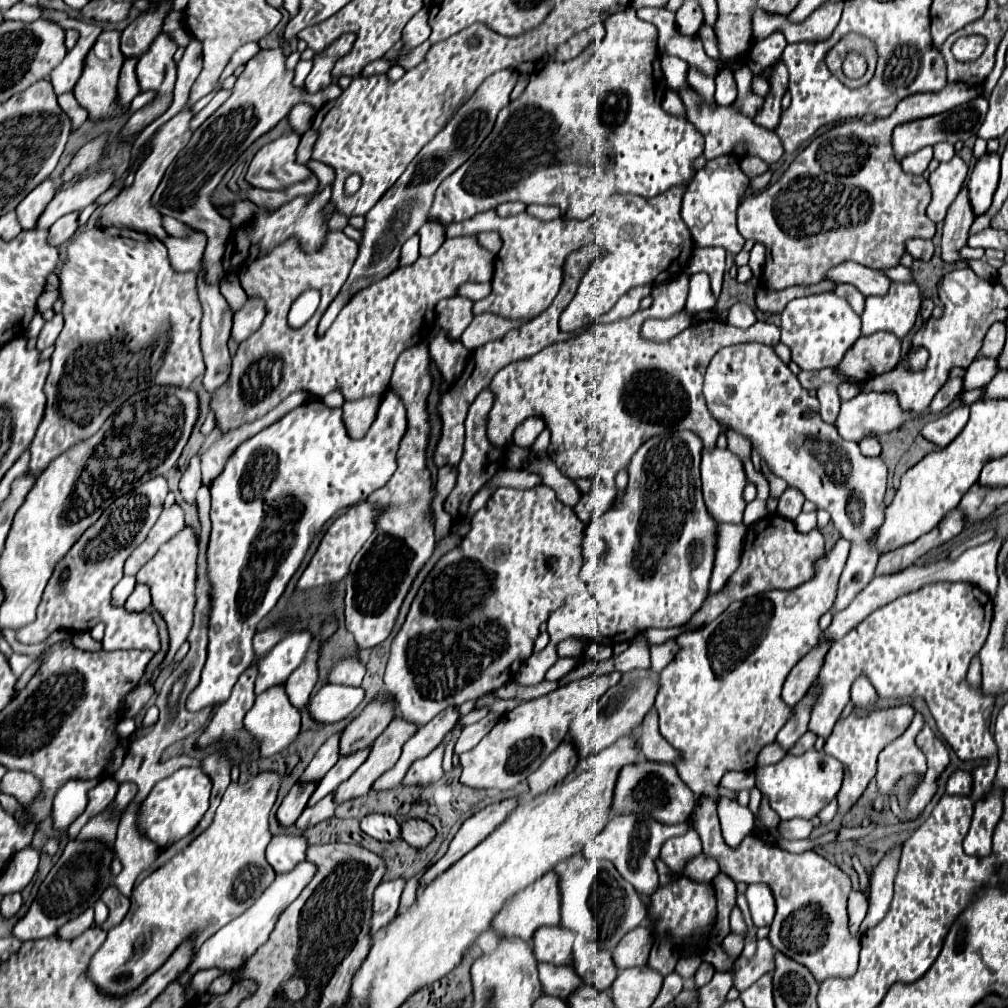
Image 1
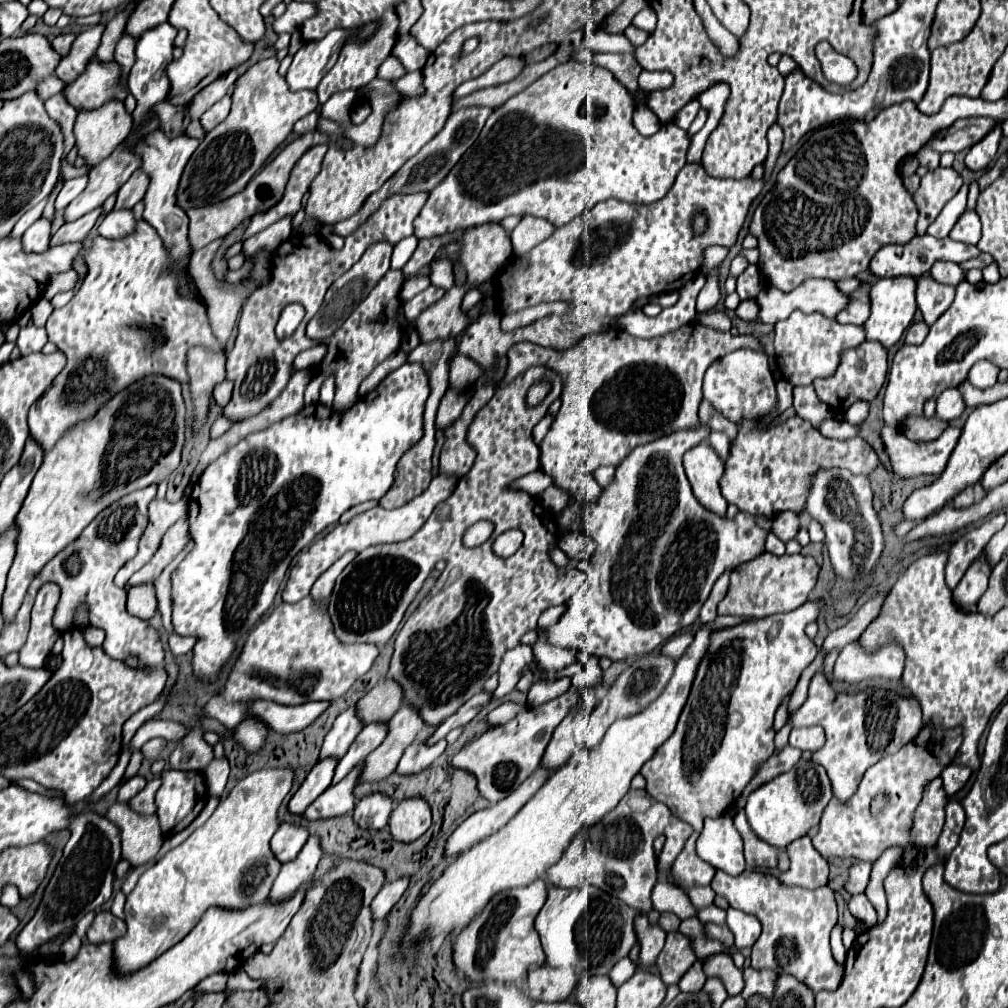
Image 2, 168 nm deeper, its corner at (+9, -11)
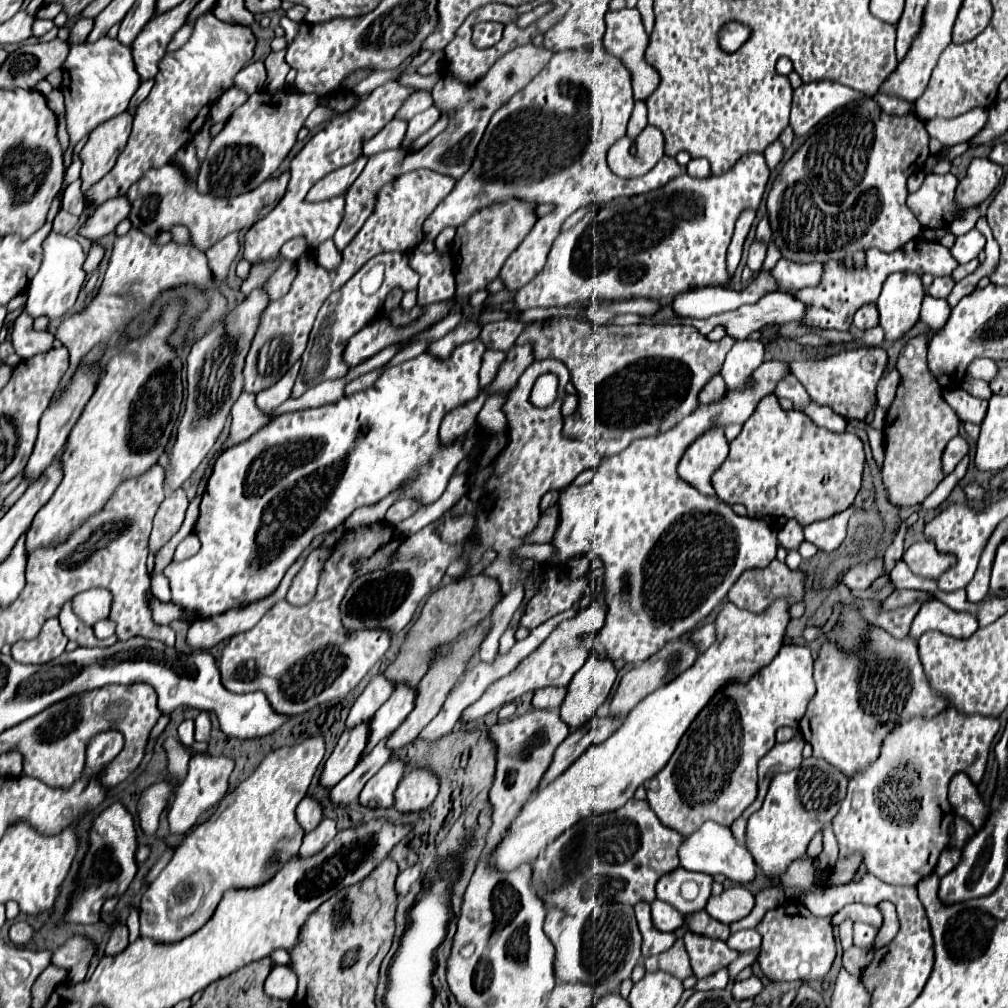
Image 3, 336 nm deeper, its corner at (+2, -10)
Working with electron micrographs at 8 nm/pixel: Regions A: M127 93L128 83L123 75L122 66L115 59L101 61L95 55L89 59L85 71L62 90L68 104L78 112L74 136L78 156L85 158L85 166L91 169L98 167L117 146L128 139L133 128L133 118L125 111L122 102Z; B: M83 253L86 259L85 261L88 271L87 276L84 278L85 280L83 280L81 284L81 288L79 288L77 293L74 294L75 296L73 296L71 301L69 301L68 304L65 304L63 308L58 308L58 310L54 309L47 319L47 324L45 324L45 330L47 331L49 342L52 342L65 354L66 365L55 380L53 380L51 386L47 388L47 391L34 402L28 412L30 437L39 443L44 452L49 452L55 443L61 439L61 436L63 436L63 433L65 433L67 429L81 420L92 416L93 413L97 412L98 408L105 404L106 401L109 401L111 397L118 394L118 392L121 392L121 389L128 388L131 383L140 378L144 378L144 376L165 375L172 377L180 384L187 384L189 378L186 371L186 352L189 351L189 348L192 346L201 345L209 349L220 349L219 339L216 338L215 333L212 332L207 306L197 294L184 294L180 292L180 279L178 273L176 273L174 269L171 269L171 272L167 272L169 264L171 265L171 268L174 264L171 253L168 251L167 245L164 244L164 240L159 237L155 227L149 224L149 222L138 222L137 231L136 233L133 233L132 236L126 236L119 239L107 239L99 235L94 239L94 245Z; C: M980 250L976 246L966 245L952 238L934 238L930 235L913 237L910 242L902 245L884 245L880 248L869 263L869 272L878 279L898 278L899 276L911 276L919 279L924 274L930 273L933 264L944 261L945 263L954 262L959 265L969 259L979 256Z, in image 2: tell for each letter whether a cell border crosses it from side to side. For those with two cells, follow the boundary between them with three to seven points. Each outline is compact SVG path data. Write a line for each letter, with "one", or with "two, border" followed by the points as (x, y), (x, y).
A: two, border (121, 101), (112, 98), (95, 109), (81, 110), (78, 113)
B: one
C: one

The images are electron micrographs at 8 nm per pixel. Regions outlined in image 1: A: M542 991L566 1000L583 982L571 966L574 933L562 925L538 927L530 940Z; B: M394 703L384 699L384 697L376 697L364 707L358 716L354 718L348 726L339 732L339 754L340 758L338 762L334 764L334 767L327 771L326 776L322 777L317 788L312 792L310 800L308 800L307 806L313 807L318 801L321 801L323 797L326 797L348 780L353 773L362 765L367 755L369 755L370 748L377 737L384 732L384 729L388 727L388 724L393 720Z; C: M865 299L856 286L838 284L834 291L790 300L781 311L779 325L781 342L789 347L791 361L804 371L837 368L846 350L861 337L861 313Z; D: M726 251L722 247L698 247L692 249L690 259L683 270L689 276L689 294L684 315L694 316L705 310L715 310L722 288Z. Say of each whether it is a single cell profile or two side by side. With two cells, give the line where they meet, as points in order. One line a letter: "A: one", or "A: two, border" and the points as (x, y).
A: two, border (537, 962), (546, 961), (556, 964), (570, 964)
B: two, border (369, 748), (354, 752), (340, 756)
C: two, border (832, 292), (841, 296), (860, 315)
D: two, border (688, 275), (694, 271), (702, 271), (709, 279), (710, 291), (716, 298)

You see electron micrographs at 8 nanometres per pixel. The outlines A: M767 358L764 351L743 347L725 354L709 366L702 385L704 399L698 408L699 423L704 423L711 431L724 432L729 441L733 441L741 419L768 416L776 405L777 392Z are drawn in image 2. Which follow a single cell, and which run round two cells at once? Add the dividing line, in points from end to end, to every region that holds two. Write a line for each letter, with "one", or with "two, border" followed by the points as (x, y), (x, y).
A: two, border (704, 399), (707, 399), (736, 425)

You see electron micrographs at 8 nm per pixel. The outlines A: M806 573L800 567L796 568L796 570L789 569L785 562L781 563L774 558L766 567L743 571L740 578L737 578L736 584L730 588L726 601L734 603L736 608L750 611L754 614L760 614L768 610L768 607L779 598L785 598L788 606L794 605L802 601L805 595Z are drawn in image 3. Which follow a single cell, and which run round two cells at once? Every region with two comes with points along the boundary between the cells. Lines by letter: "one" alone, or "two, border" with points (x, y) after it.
A: one

